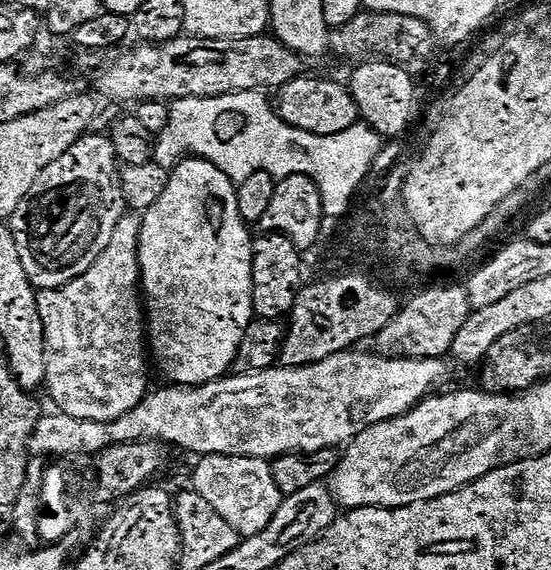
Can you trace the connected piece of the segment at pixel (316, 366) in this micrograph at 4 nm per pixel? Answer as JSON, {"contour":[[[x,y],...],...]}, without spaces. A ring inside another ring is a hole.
{"contour":[[[354,350],[342,351],[333,357],[325,357],[325,361],[317,361],[304,367],[276,365],[261,373],[231,373],[200,387],[163,385],[167,387],[160,391],[152,390],[133,410],[108,423],[69,417],[63,411],[55,409],[50,412],[55,417],[55,451],[73,451],[77,457],[94,457],[114,443],[158,441],[172,448],[184,447],[185,450],[192,451],[195,457],[240,455],[270,461],[276,455],[287,455],[291,451],[316,451],[330,447],[339,449],[356,439],[367,427],[396,419],[398,415],[404,415],[412,407],[422,403],[443,379],[443,359],[404,359],[380,357],[375,353],[355,354]]]}

